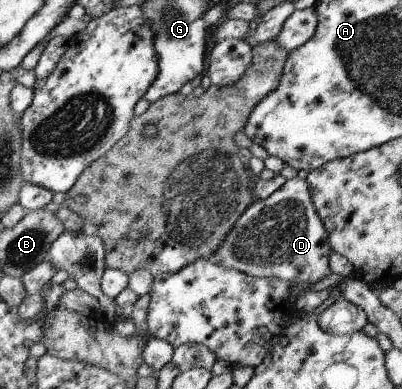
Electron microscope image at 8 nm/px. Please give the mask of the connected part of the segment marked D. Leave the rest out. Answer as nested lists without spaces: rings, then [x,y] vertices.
[[[294,177],[284,181],[270,197],[254,199],[209,259],[224,269],[236,269],[250,277],[311,284],[332,274],[328,269],[330,252],[326,230],[310,199],[307,179]]]

